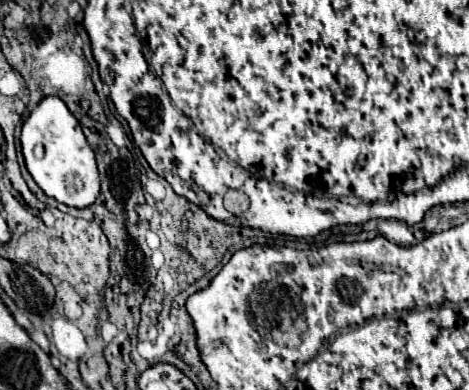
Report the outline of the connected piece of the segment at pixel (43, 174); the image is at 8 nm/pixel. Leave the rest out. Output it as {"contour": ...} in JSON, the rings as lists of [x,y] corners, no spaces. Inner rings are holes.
{"contour":[[[46,97],[28,115],[22,125],[22,153],[26,167],[38,187],[58,203],[84,209],[94,203],[100,193],[100,175],[96,167],[96,155],[86,141],[78,119],[68,111],[62,99]]]}

